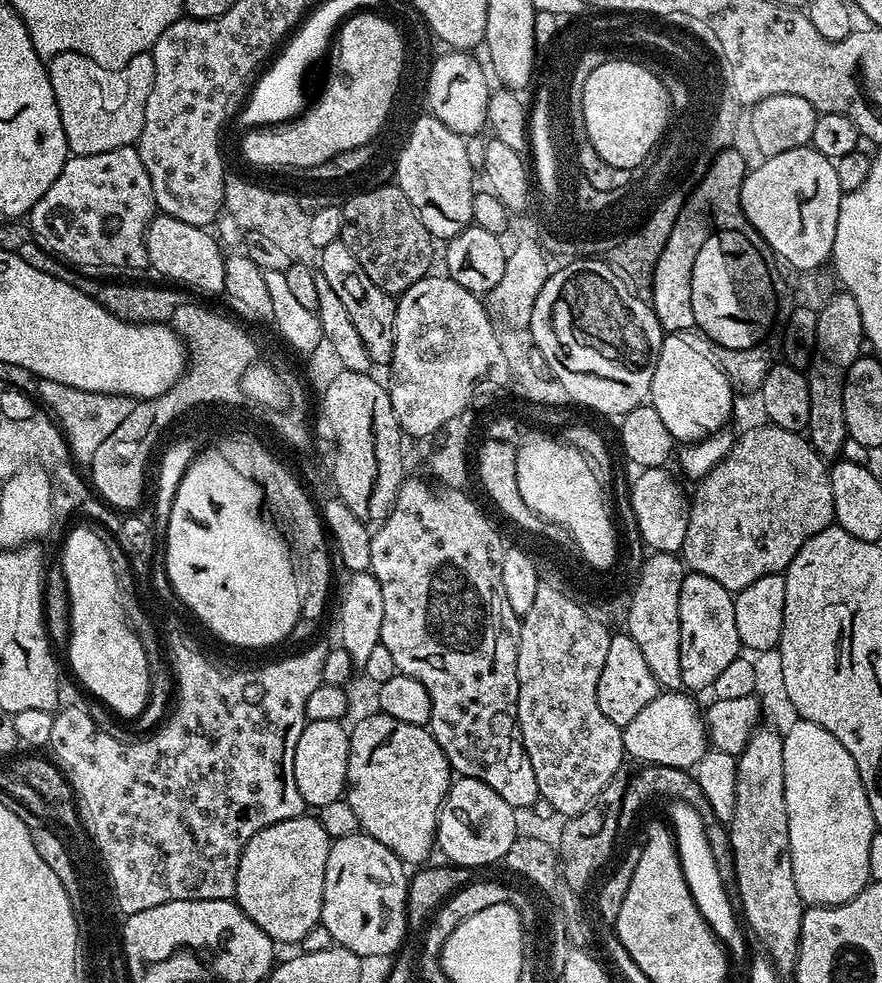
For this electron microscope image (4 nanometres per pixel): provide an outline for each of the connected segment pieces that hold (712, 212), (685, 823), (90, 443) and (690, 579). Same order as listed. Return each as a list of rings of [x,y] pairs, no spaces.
[[[732,147],[724,148],[717,153],[709,167],[708,173],[688,196],[681,214],[674,224],[674,230],[666,241],[666,246],[659,255],[658,264],[654,269],[652,286],[652,312],[658,318],[660,327],[665,333],[693,331],[692,318],[692,275],[694,274],[694,258],[698,258],[698,250],[702,250],[702,242],[715,232],[743,232],[748,241],[758,249],[768,265],[777,263],[775,250],[764,241],[757,232],[752,231],[752,223],[740,205],[742,182],[749,170],[742,155]]]
[[[681,800],[671,801],[669,805],[669,818],[667,817],[667,819],[673,829],[673,835],[676,837],[680,865],[683,868],[683,876],[686,878],[687,888],[690,890],[691,897],[694,898],[695,905],[698,906],[704,921],[711,927],[717,939],[724,944],[725,949],[729,952],[731,961],[733,963],[740,962],[746,956],[746,944],[738,924],[740,920],[734,914],[734,910],[736,911],[735,905],[721,880],[717,863],[714,862],[709,842],[706,840],[705,828],[702,826],[701,816],[698,815],[692,806]]]
[[[56,380],[39,381],[36,390],[44,390],[39,401],[57,422],[63,433],[69,453],[82,464],[88,466],[92,452],[96,446],[114,430],[133,410],[135,401],[131,397],[119,396],[118,398],[104,398],[104,396],[88,396],[76,390],[70,390],[66,386],[58,386]]]
[[[688,572],[682,582],[682,594],[678,594],[678,618],[682,685],[685,689],[711,689],[718,673],[742,652],[738,625],[734,623],[733,593],[728,592],[726,586],[718,586],[714,578],[706,578],[706,574]]]

